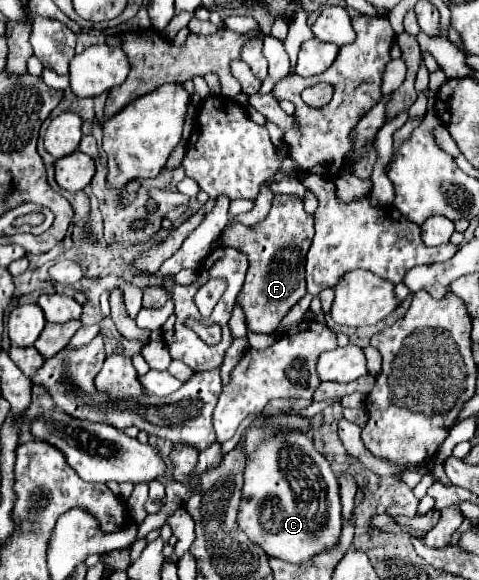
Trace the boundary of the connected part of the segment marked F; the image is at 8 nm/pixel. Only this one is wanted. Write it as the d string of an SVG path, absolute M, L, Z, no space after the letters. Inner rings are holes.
M276 194L270 214L256 226L232 224L224 228L220 242L248 254L250 268L236 304L244 310L250 332L272 334L286 312L306 294L304 258L314 236L314 218L304 212L298 196Z

